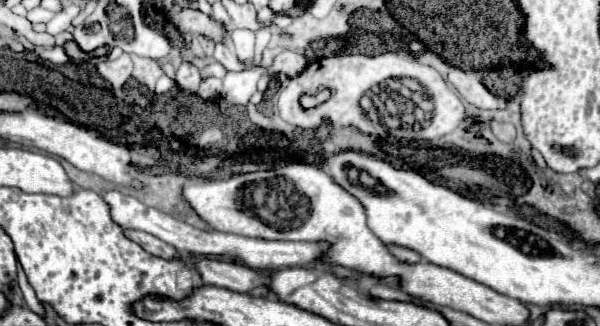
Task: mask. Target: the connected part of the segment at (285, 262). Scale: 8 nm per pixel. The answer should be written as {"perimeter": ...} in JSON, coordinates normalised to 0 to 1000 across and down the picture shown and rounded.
{"perimeter":[[[182,580],[175,592],[168,592],[172,617],[182,629],[185,647],[185,672],[192,684],[198,684],[202,696],[215,696],[215,702],[235,702],[242,715],[252,715],[272,739],[278,739],[282,752],[295,758],[298,770],[308,770],[315,782],[332,782],[332,788],[372,788],[372,782],[388,782],[395,788],[402,807],[408,807],[418,825],[442,825],[442,831],[458,831],[468,819],[488,819],[488,813],[512,813],[518,801],[525,801],[538,770],[542,752],[535,745],[488,745],[488,739],[442,739],[442,733],[412,733],[402,721],[385,721],[385,715],[368,715],[368,709],[338,709],[338,702],[325,702],[305,678],[288,672],[278,653],[268,653],[255,635],[245,635],[242,623],[235,623],[232,610],[225,610],[215,592],[195,586],[195,580]]]}

